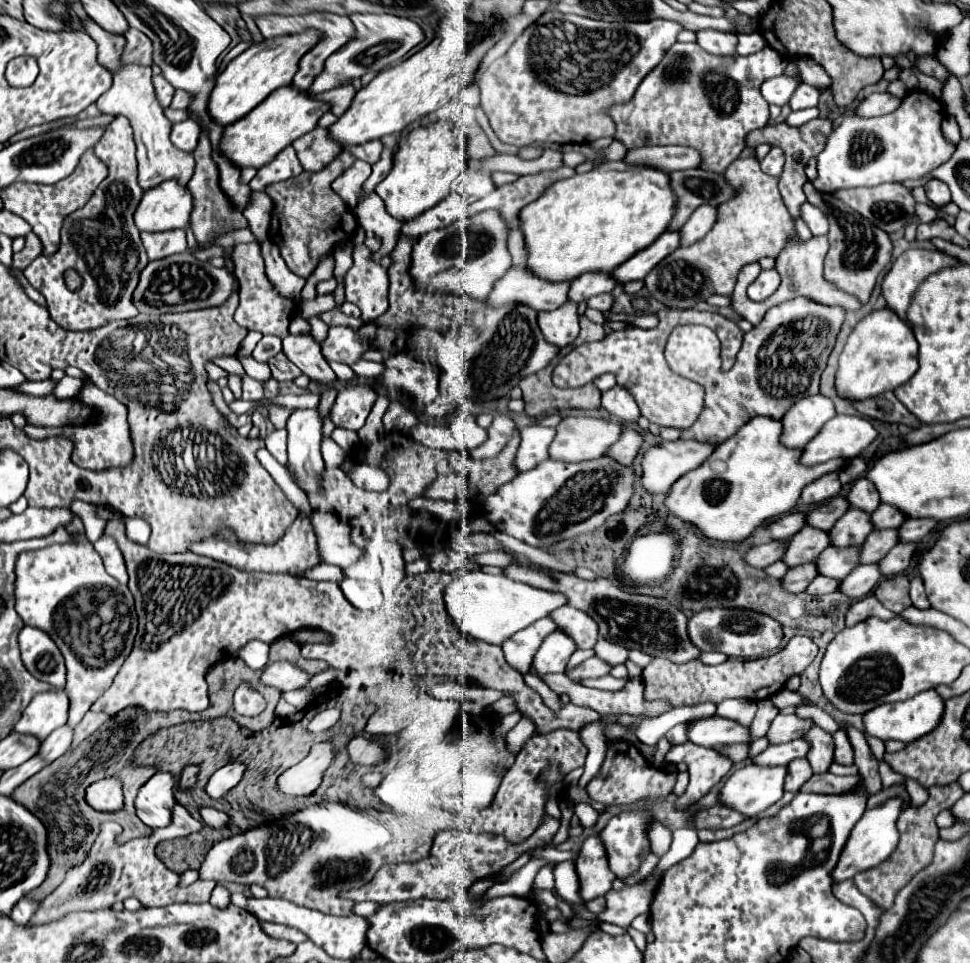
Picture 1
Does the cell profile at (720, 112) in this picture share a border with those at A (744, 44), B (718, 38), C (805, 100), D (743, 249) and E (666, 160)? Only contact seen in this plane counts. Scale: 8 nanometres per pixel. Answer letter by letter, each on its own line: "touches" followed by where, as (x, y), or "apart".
A: touches (751, 53)
B: touches (712, 52)
C: apart
D: touches (730, 164)
E: touches (672, 145)

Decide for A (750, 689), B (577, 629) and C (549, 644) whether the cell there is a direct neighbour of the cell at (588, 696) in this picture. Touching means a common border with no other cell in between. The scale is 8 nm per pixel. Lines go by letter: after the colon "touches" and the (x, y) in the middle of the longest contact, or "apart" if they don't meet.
A: touches (656, 700)
B: apart
C: touches (552, 673)

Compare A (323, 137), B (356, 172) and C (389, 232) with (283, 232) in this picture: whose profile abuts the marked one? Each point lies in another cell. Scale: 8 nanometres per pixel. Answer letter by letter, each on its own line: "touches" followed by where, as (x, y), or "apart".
A: touches (322, 168)
B: touches (338, 194)
C: touches (356, 216)

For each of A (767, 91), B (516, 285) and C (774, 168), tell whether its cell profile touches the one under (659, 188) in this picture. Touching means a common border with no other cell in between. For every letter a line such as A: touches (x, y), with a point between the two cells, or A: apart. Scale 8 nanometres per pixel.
A: apart
B: touches (544, 278)
C: apart

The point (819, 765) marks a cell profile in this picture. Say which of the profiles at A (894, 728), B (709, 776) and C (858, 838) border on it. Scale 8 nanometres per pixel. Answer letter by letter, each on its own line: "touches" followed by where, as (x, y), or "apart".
A: apart
B: apart
C: apart

